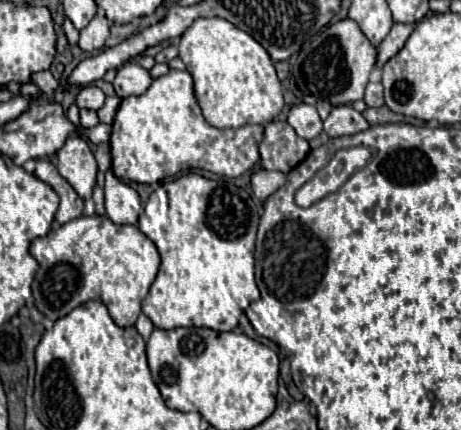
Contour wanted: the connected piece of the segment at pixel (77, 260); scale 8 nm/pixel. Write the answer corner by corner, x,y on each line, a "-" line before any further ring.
97,215
97,217
79,217
73,219
59,229
49,231
45,237
35,239
31,243
31,255
39,263
39,271
33,281
33,299
35,307
49,319
57,321
65,315
69,315
75,307
87,303
87,301
101,301
111,319
119,327
131,327
135,325
139,313
141,313
141,303
155,281
155,275
159,271
159,253
157,247
153,245
151,239
147,239
135,225
115,225
109,221
107,215

